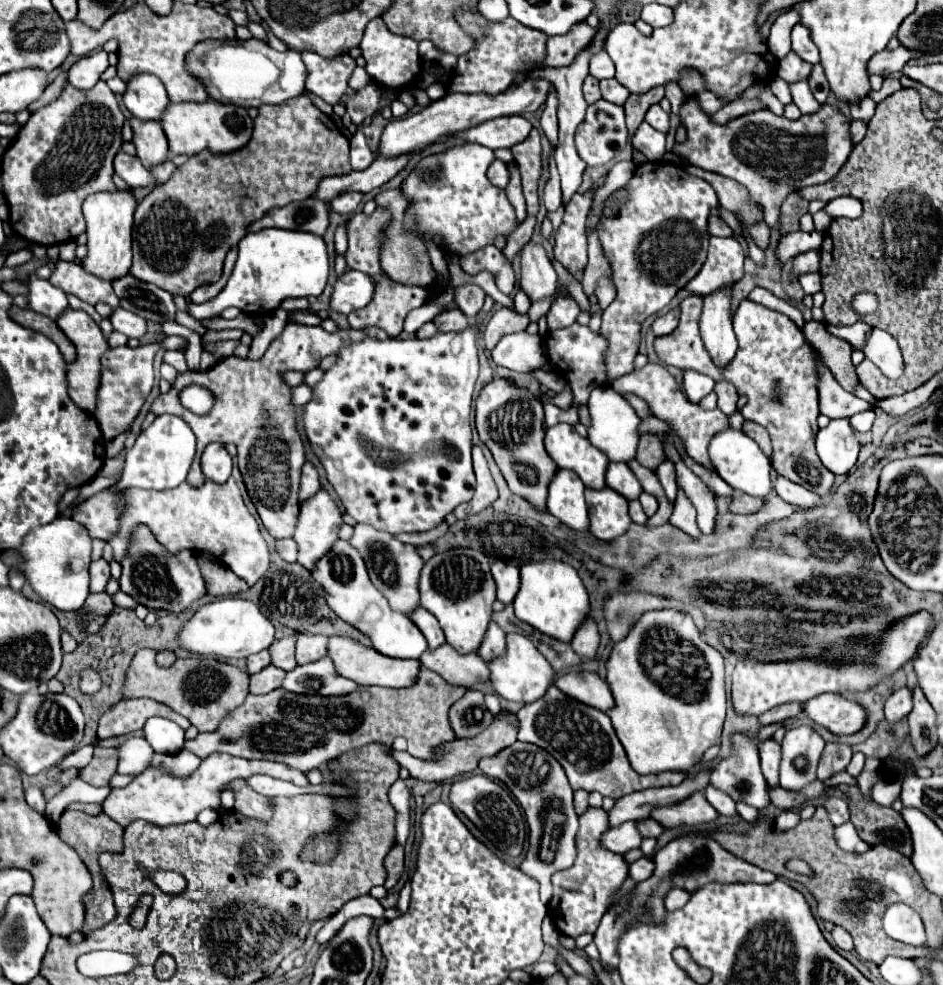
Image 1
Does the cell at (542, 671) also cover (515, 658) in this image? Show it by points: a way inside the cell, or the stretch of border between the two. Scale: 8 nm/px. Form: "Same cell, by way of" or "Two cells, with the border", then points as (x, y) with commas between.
Same cell, by way of (528, 673)

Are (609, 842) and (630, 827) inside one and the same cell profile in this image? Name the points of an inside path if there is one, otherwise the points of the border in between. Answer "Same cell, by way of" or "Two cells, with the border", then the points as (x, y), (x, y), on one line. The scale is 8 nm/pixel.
Same cell, by way of (617, 834)

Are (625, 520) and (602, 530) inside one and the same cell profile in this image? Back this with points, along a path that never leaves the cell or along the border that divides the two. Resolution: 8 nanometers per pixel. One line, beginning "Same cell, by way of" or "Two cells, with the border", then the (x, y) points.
Same cell, by way of (614, 522), (603, 524)

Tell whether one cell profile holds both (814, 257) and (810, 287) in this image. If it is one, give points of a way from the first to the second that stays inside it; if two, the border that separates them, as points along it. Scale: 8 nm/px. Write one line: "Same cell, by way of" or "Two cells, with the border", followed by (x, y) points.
Two cells, with the border (797, 280), (800, 274), (819, 272)

